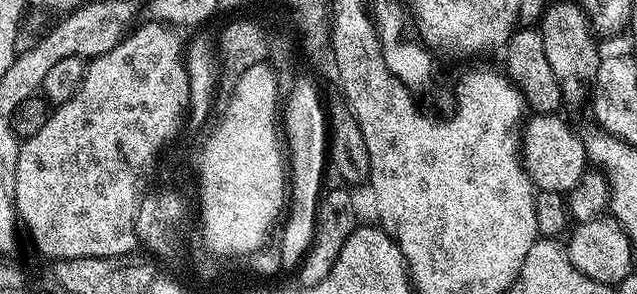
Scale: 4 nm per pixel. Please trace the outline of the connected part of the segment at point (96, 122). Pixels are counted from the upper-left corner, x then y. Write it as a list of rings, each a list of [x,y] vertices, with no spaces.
[[[149,19],[145,25],[137,24],[124,37],[118,47],[106,51],[106,55],[98,55],[87,62],[84,78],[68,101],[59,102],[49,112],[46,123],[38,135],[23,138],[20,154],[18,155],[18,191],[16,192],[16,215],[21,226],[28,228],[32,236],[32,245],[45,259],[52,261],[78,259],[79,257],[115,257],[123,258],[136,245],[136,208],[140,205],[140,196],[144,188],[149,188],[150,178],[156,167],[156,156],[161,142],[172,134],[177,118],[182,112],[189,110],[188,96],[190,83],[187,81],[187,67],[185,65],[185,38],[180,38],[175,28],[164,22]]]

